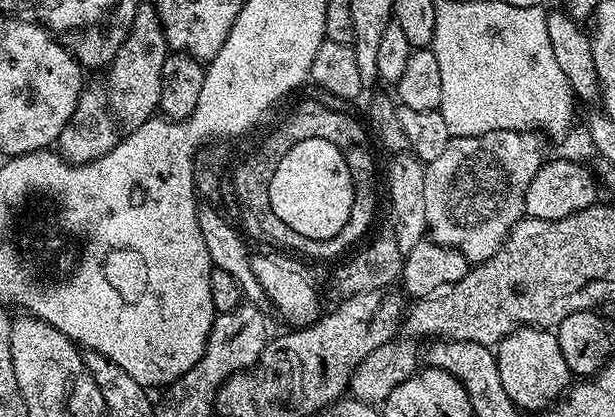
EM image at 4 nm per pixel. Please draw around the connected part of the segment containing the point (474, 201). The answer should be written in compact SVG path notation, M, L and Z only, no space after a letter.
M495 130L474 137L452 137L445 150L425 165L423 203L427 203L428 236L443 247L459 251L470 263L491 259L515 223L525 216L525 196L535 171L543 163L541 141L533 131Z

